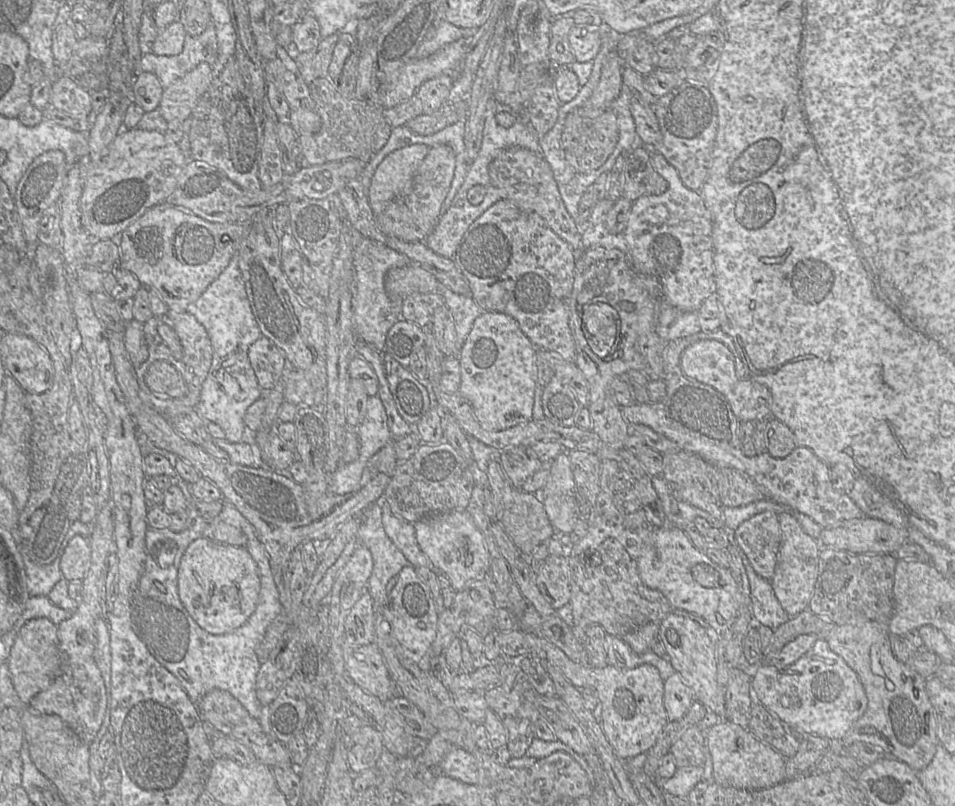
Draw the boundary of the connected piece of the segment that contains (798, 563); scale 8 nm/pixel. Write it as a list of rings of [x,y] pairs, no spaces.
[[[788,512],[777,514],[782,532],[778,561],[771,584],[777,599],[790,617],[808,610],[818,576],[821,545],[809,536],[798,520]]]

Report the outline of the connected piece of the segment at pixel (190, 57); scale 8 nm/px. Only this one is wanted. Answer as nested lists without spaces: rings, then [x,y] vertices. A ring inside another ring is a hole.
[[[211,22],[200,35],[186,34],[183,50],[178,55],[159,56],[152,51],[142,53],[139,70],[155,74],[165,89],[202,62],[213,67],[217,57],[217,32],[215,24]]]

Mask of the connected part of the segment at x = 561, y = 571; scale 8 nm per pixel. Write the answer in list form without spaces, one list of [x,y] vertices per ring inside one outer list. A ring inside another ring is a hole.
[[[550,555],[538,574],[536,583],[542,596],[557,611],[571,599],[571,571],[564,556]]]

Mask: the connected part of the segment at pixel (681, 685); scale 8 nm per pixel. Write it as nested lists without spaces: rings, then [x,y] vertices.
[[[678,672],[664,680],[664,706],[669,721],[680,719],[695,700],[692,689]]]

